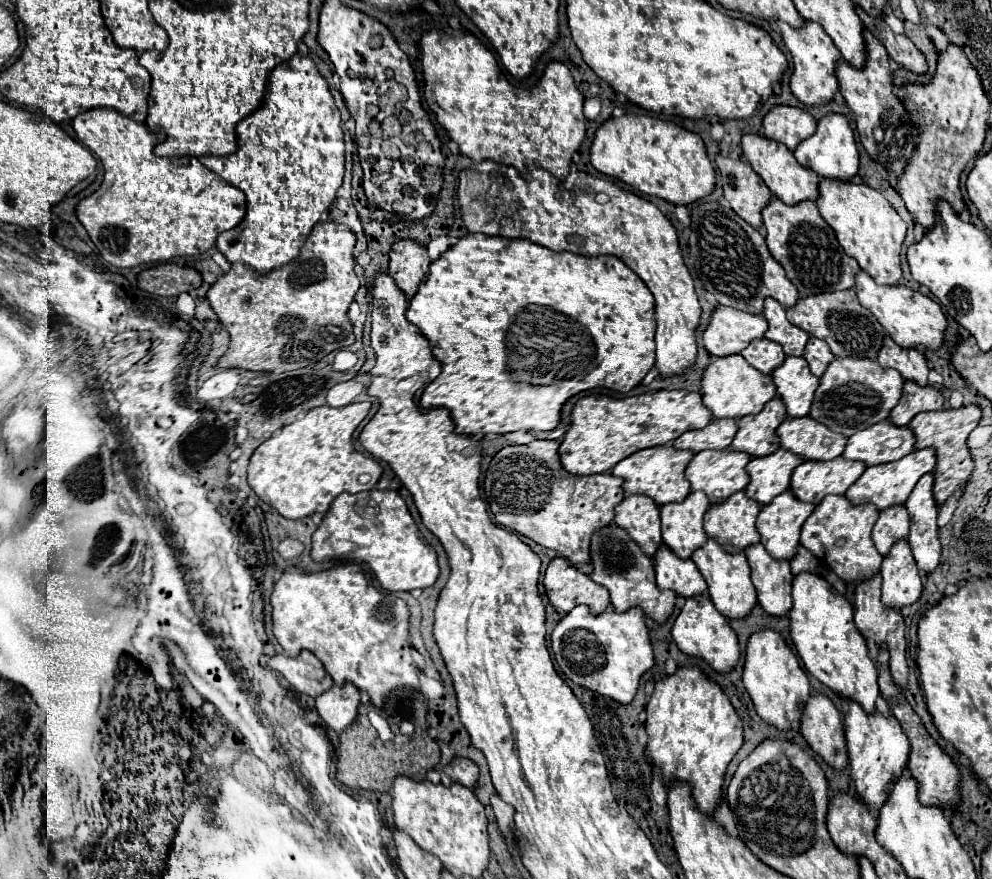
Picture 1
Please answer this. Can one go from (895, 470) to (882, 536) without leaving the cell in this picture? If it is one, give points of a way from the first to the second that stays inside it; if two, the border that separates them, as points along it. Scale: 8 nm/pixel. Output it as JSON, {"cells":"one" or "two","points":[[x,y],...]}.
{"cells":"two","points":[[879,510],[884,510],[886,507],[891,507],[892,505],[905,504]]}

